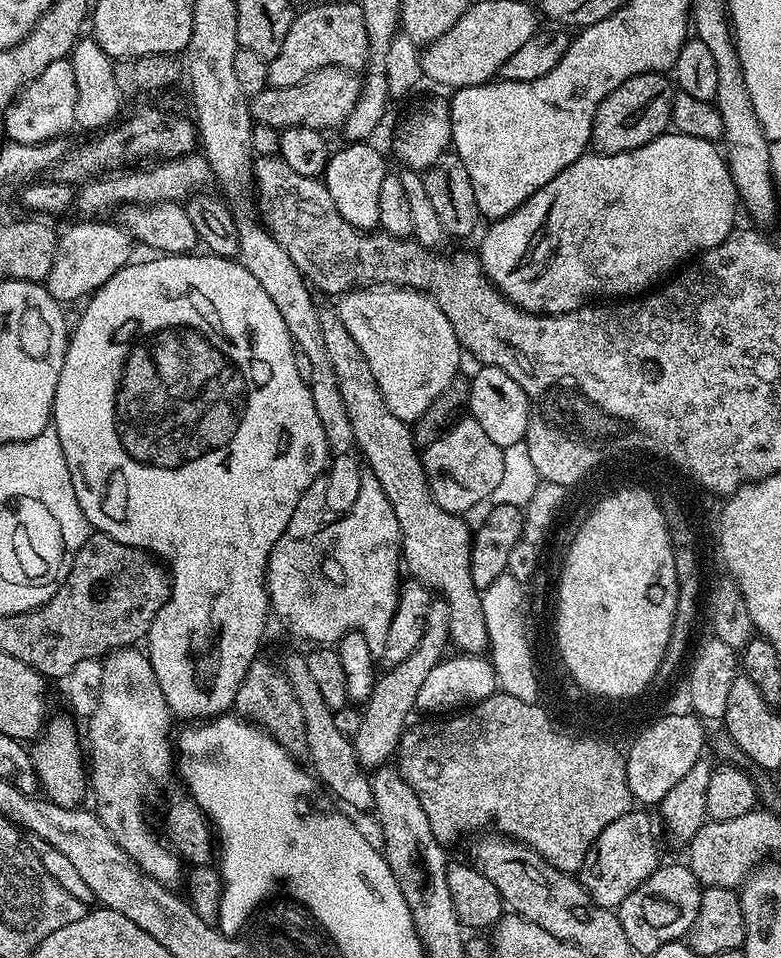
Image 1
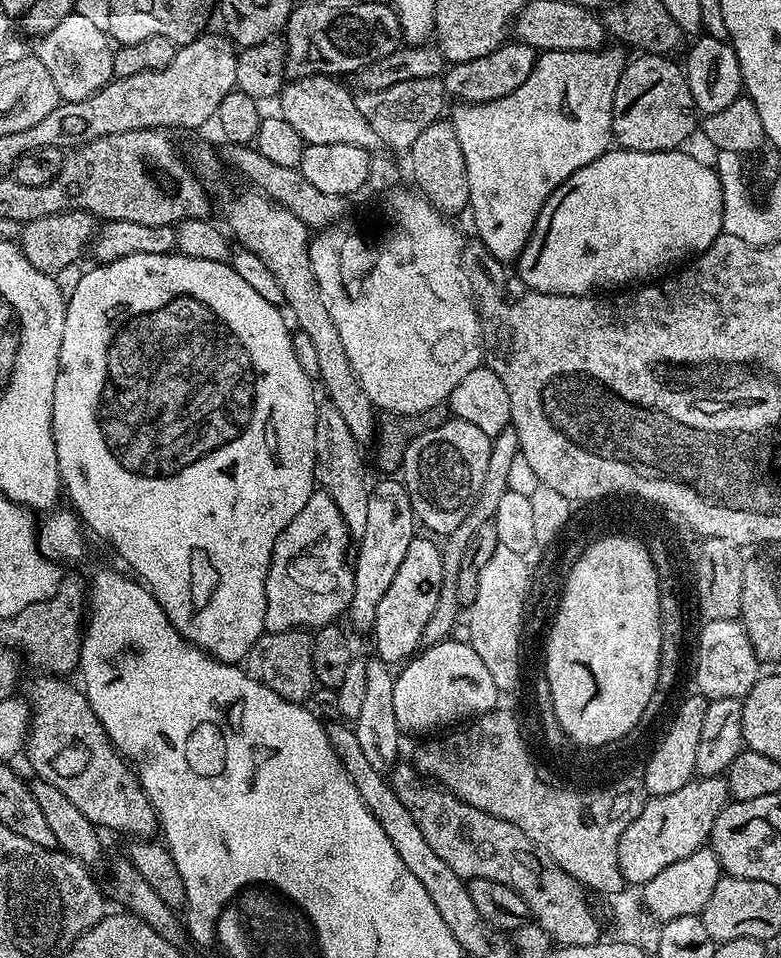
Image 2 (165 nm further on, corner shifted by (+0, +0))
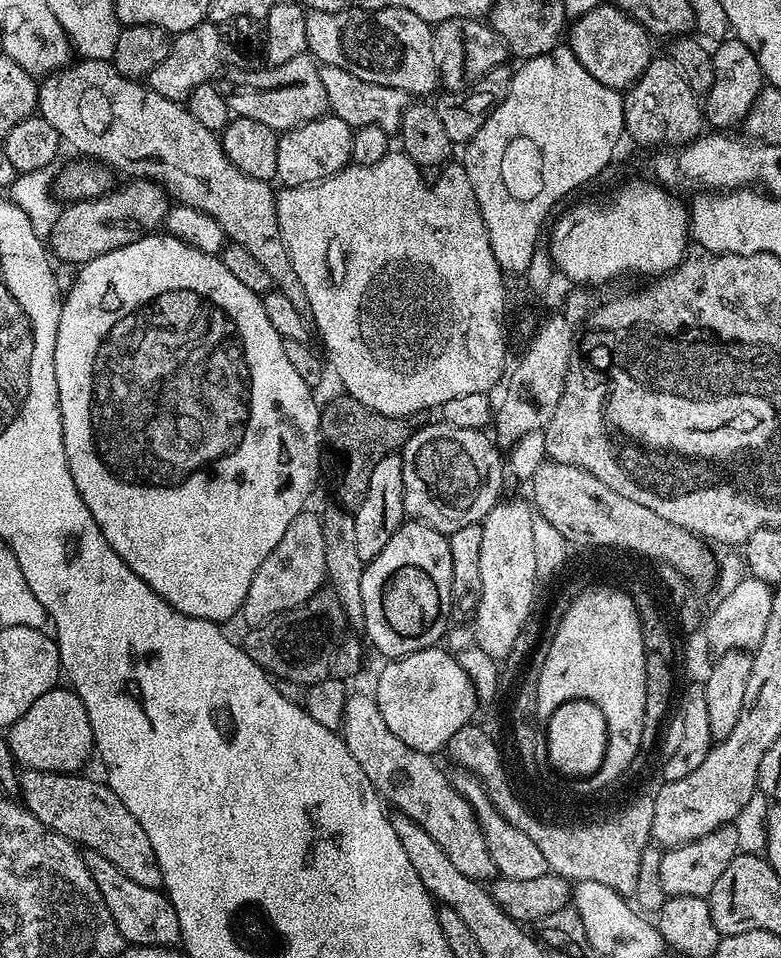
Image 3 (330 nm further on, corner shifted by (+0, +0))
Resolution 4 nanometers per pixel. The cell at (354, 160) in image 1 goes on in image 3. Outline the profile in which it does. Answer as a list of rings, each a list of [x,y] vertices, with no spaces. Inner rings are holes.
[[[331,114],[319,116],[288,132],[279,133],[276,180],[285,188],[313,184],[349,167],[352,159],[353,128]]]

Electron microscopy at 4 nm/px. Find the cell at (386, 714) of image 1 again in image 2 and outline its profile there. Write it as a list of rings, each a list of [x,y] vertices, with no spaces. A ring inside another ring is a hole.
[[[506,427],[500,431],[497,436],[491,437],[490,462],[486,462],[486,478],[482,482],[482,490],[470,510],[470,514],[453,532],[447,533],[445,544],[442,544],[440,557],[442,558],[442,590],[438,594],[438,606],[434,608],[434,614],[430,616],[430,622],[426,622],[426,630],[420,639],[421,645],[427,646],[437,644],[443,640],[449,639],[453,635],[452,627],[456,624],[456,619],[461,619],[462,609],[458,602],[458,569],[462,567],[462,554],[470,546],[474,534],[478,534],[482,522],[493,519],[495,510],[498,508],[498,502],[508,491],[507,475],[514,458],[520,455],[520,443],[518,434],[512,427]]]

